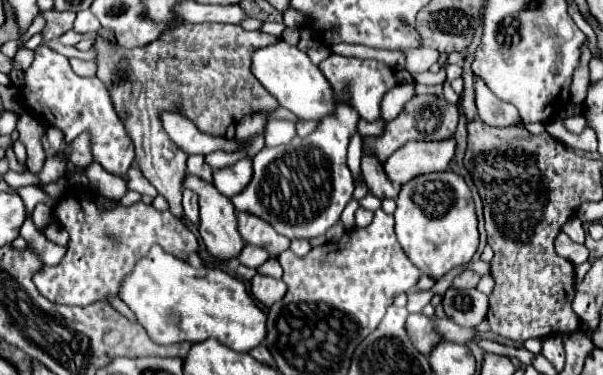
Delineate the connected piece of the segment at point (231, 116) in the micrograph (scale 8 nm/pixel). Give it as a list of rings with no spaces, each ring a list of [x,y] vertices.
[[[210,22],[176,26],[176,30],[164,32],[156,42],[150,42],[144,48],[132,48],[132,50],[124,50],[122,46],[96,36],[96,44],[92,48],[96,52],[96,76],[104,82],[104,86],[108,86],[114,110],[136,146],[136,160],[134,160],[136,166],[156,186],[156,190],[170,202],[170,212],[174,216],[182,218],[182,182],[186,176],[188,154],[180,150],[168,138],[168,134],[164,134],[160,112],[178,112],[182,116],[188,116],[200,131],[218,137],[225,137],[228,126],[238,124],[248,114],[274,112],[278,108],[278,102],[252,76],[250,56],[252,56],[252,50],[274,44],[278,40],[280,38],[262,34],[258,30],[246,32],[236,24],[210,24]]]

